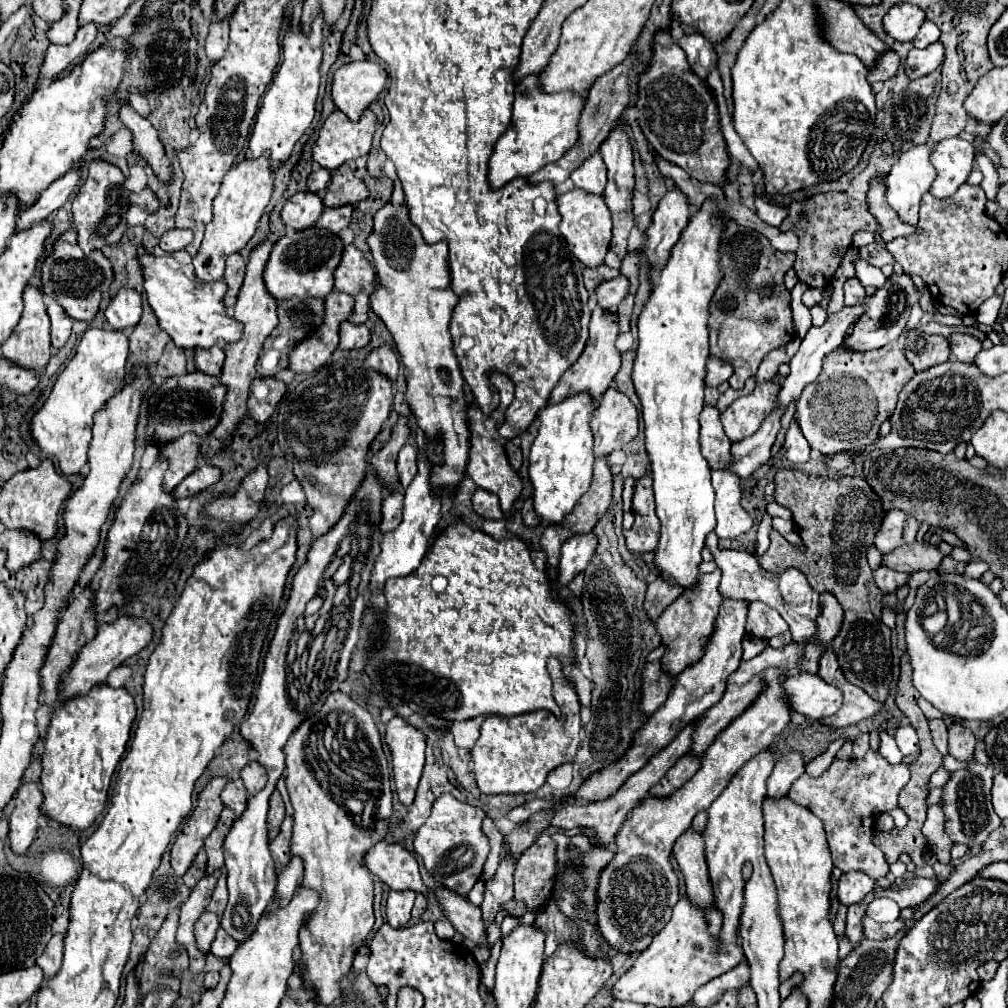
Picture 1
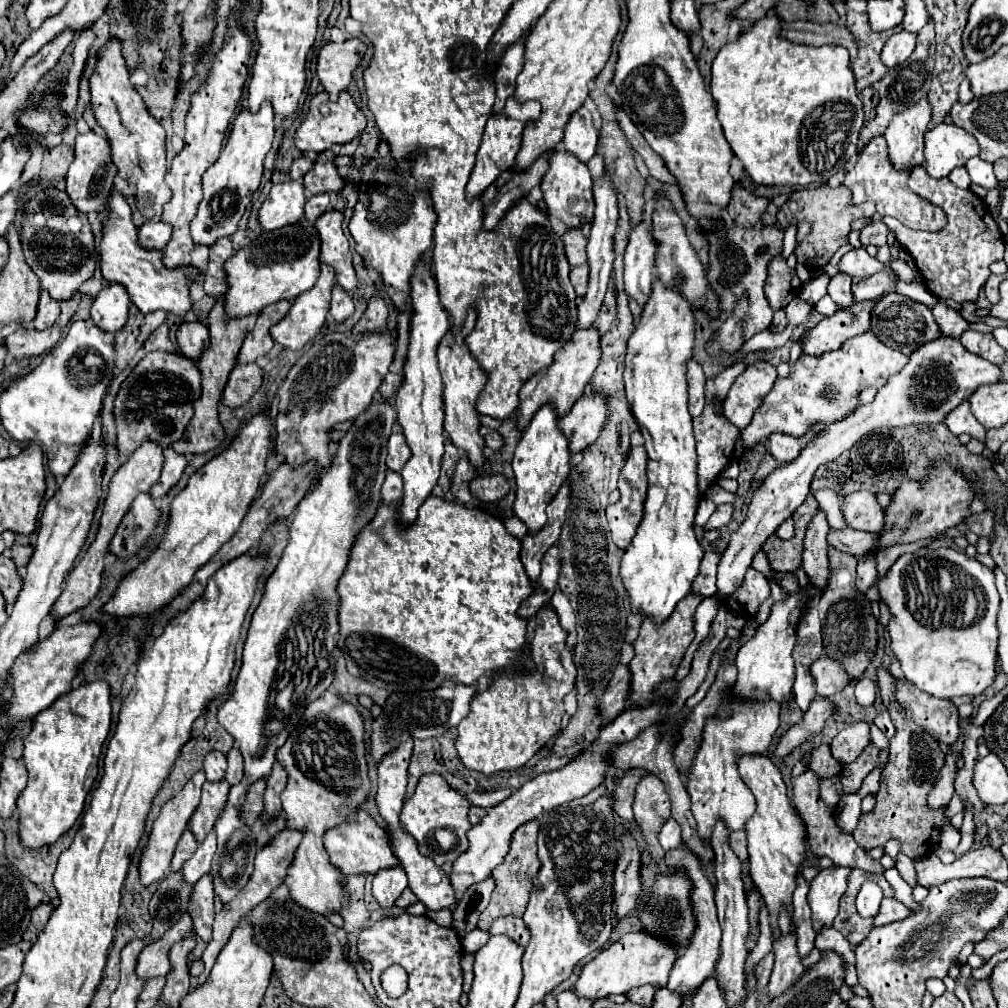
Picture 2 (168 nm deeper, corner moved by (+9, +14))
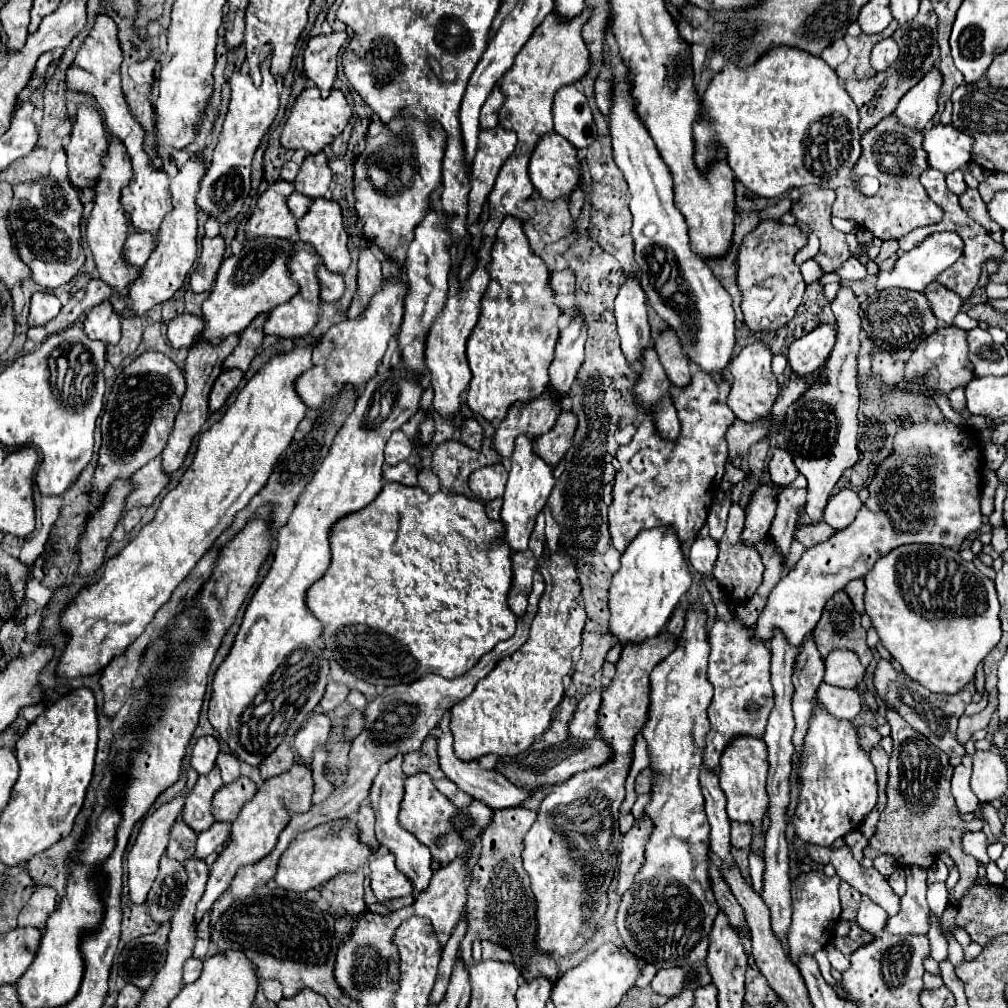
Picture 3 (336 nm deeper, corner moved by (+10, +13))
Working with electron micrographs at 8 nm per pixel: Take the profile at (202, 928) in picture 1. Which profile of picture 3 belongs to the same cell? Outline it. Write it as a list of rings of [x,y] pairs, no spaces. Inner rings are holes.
[[[160,925],[154,933],[142,935],[126,943],[122,953],[116,957],[118,975],[136,985],[142,991],[148,991],[154,977],[162,969],[166,961],[166,941],[168,941],[168,925]]]

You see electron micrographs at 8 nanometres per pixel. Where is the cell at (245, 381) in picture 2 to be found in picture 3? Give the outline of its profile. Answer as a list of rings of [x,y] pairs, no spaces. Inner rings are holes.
[[[228,369],[228,371],[222,371],[218,375],[218,379],[216,379],[216,383],[214,383],[212,391],[210,391],[210,399],[208,399],[210,411],[218,411],[226,403],[228,395],[238,387],[240,379],[242,379],[240,369]]]

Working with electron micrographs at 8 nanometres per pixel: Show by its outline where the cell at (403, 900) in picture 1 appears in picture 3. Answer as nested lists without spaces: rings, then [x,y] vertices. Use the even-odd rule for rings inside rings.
[[[384,853],[382,857],[370,859],[370,877],[372,891],[380,903],[394,897],[414,895],[412,881],[402,871],[398,871],[392,853]]]

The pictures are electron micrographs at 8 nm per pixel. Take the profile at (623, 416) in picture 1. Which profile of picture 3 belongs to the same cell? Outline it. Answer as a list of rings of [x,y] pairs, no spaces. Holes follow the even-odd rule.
[[[570,411],[560,413],[556,425],[534,441],[536,455],[540,455],[550,467],[556,467],[556,463],[564,457],[564,453],[572,445],[574,431],[576,431],[576,415],[572,415]]]

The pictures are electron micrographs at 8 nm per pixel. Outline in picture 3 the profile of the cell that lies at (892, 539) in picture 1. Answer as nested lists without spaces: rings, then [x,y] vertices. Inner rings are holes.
[[[842,489],[840,493],[836,493],[828,499],[828,505],[824,509],[824,521],[832,529],[848,527],[854,521],[860,505],[862,505],[862,501],[858,499],[858,495],[854,491]]]

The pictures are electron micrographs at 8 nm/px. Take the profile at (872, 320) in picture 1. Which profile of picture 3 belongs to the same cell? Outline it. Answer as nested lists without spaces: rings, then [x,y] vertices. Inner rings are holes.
[[[818,325],[808,335],[796,339],[788,349],[788,363],[796,377],[806,377],[822,367],[834,347],[834,325]]]

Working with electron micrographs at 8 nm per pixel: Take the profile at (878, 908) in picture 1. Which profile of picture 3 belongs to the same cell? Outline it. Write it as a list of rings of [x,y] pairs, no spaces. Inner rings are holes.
[[[862,897],[862,903],[860,903],[860,911],[856,915],[856,923],[872,933],[872,935],[880,935],[884,931],[884,923],[888,921],[888,913],[878,907],[876,903],[872,903],[868,897]]]

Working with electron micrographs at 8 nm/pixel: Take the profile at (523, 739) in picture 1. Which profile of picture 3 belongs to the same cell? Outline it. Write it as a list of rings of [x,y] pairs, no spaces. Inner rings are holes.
[[[560,545],[556,551],[542,555],[538,565],[544,579],[544,593],[538,603],[538,613],[532,619],[528,641],[512,655],[478,681],[468,699],[452,707],[450,729],[454,735],[454,751],[460,759],[478,759],[494,753],[514,757],[526,751],[552,723],[552,711],[564,695],[564,675],[572,669],[570,651],[580,645],[586,611],[580,605],[580,581],[576,563]]]

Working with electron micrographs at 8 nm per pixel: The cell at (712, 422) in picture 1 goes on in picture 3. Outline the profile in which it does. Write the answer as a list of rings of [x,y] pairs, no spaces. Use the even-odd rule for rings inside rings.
[[[670,329],[660,331],[654,337],[654,349],[658,353],[658,359],[668,375],[668,379],[676,385],[676,387],[686,387],[690,375],[690,361],[688,357],[682,353],[680,341],[676,339],[676,333]]]

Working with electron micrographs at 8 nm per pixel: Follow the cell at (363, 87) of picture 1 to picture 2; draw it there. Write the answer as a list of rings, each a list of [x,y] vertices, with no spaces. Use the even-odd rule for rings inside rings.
[[[357,38],[343,44],[329,42],[319,50],[317,76],[331,100],[339,98],[339,94],[347,90],[347,86],[353,82],[353,72],[365,52],[367,46]]]

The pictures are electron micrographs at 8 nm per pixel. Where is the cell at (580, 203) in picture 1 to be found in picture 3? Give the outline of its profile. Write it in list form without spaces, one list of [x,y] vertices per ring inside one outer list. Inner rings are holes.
[[[556,131],[542,135],[530,157],[530,179],[546,199],[572,195],[580,183],[576,147]]]

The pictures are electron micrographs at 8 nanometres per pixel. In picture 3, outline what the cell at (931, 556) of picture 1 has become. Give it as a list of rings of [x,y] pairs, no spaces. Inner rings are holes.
[[[798,521],[796,531],[794,531],[794,539],[800,541],[808,549],[808,547],[814,547],[816,543],[826,541],[832,533],[834,533],[834,529],[828,527],[824,521],[818,521],[818,523]]]

